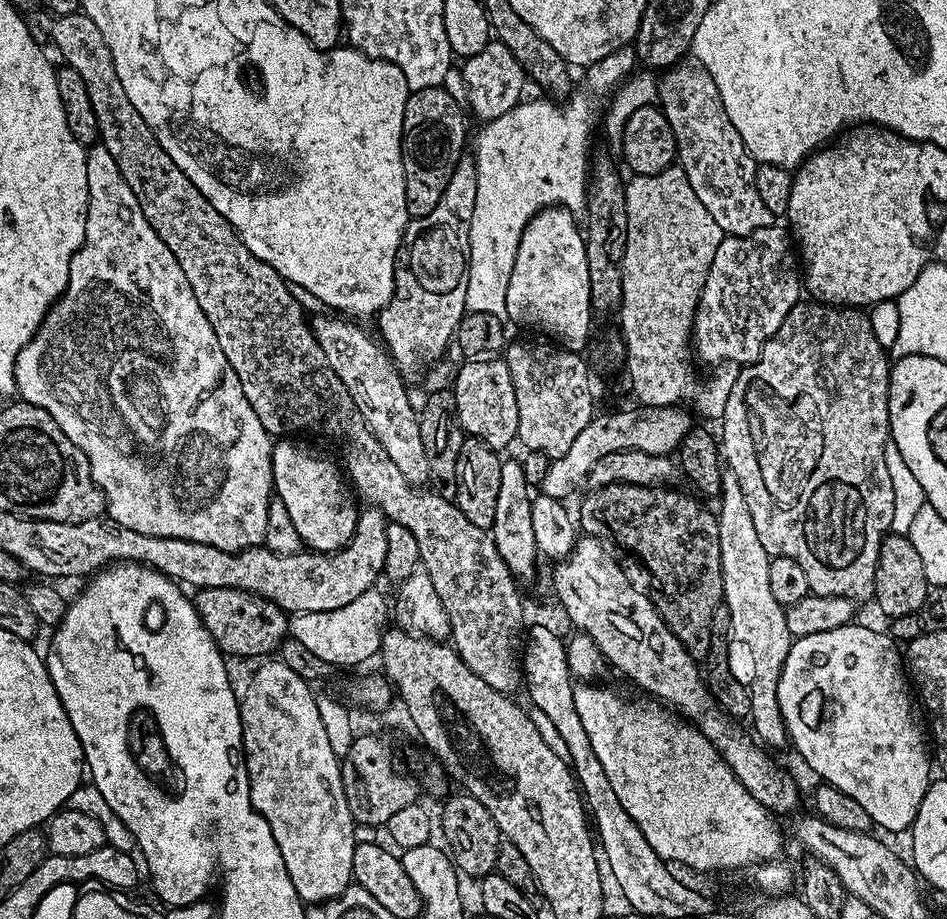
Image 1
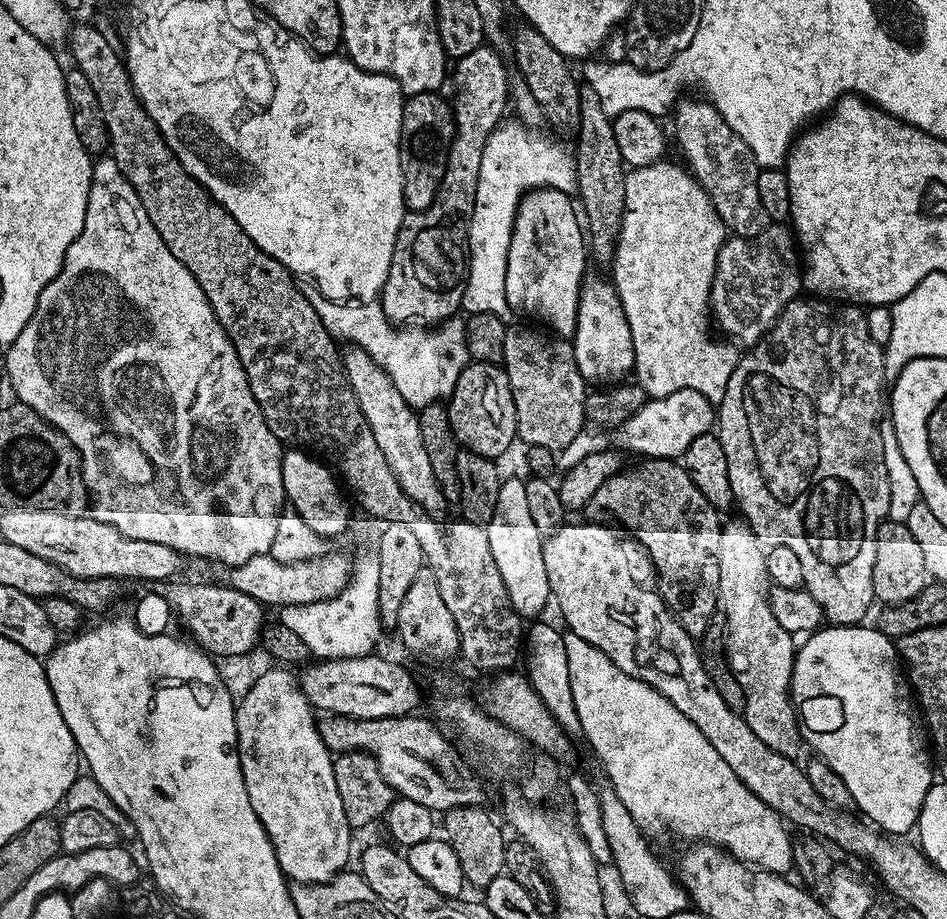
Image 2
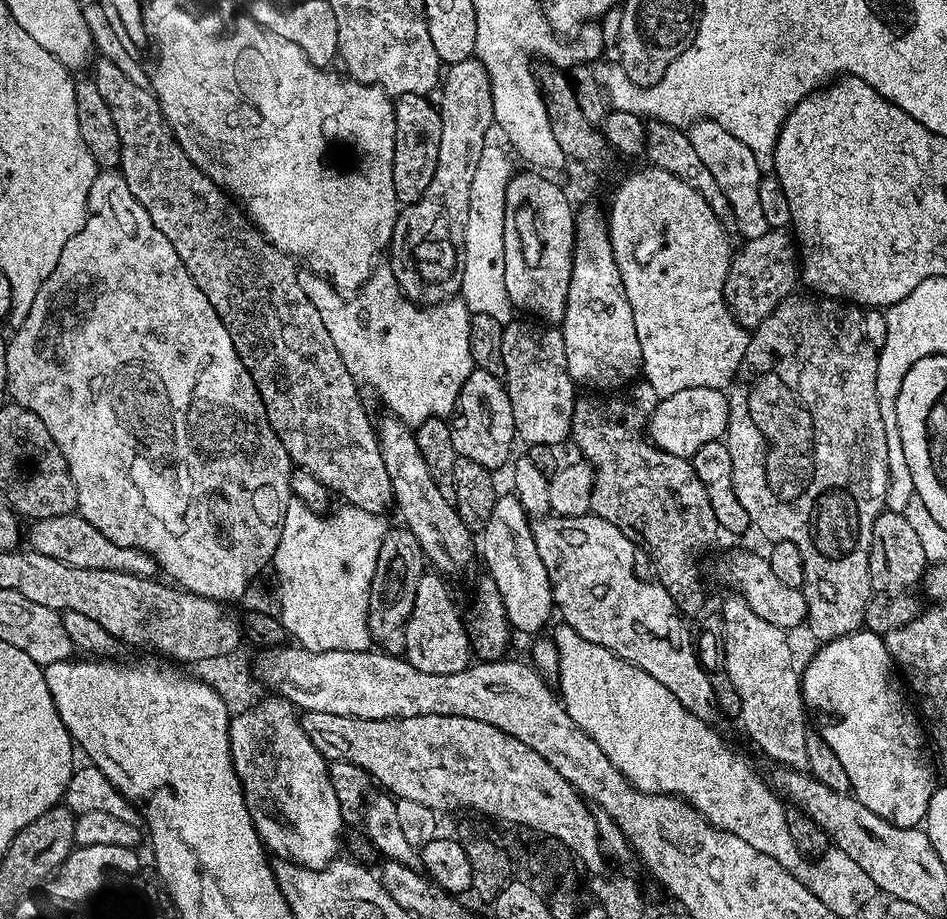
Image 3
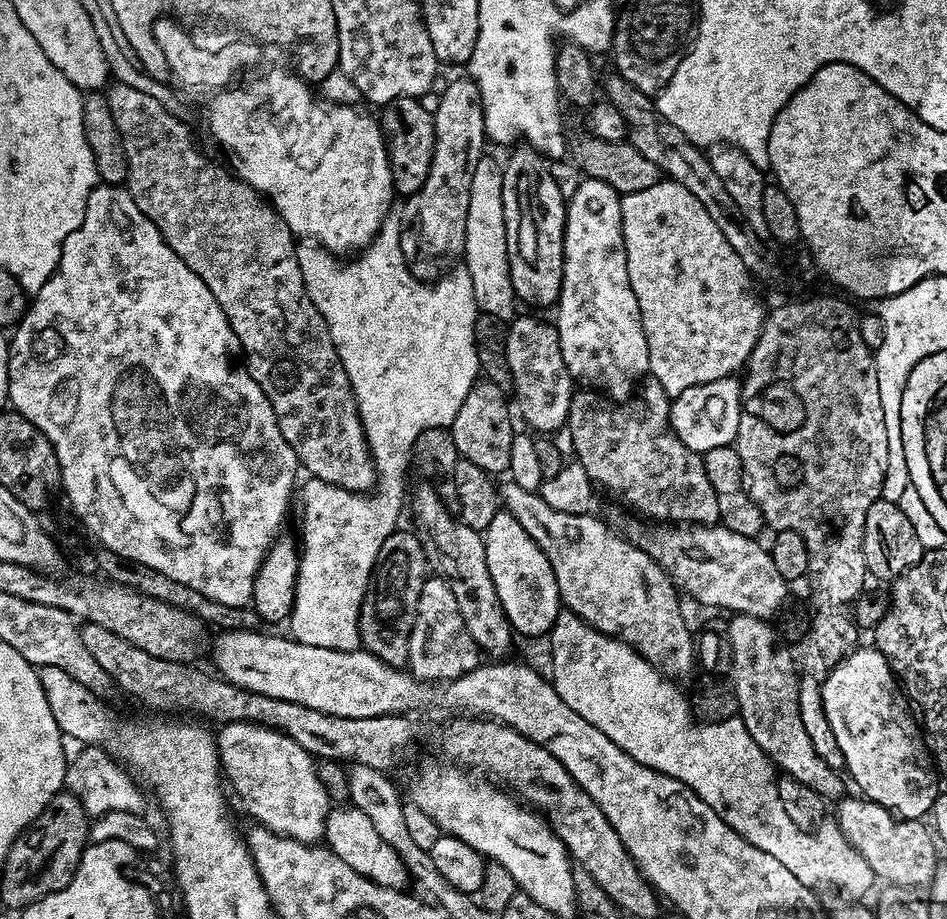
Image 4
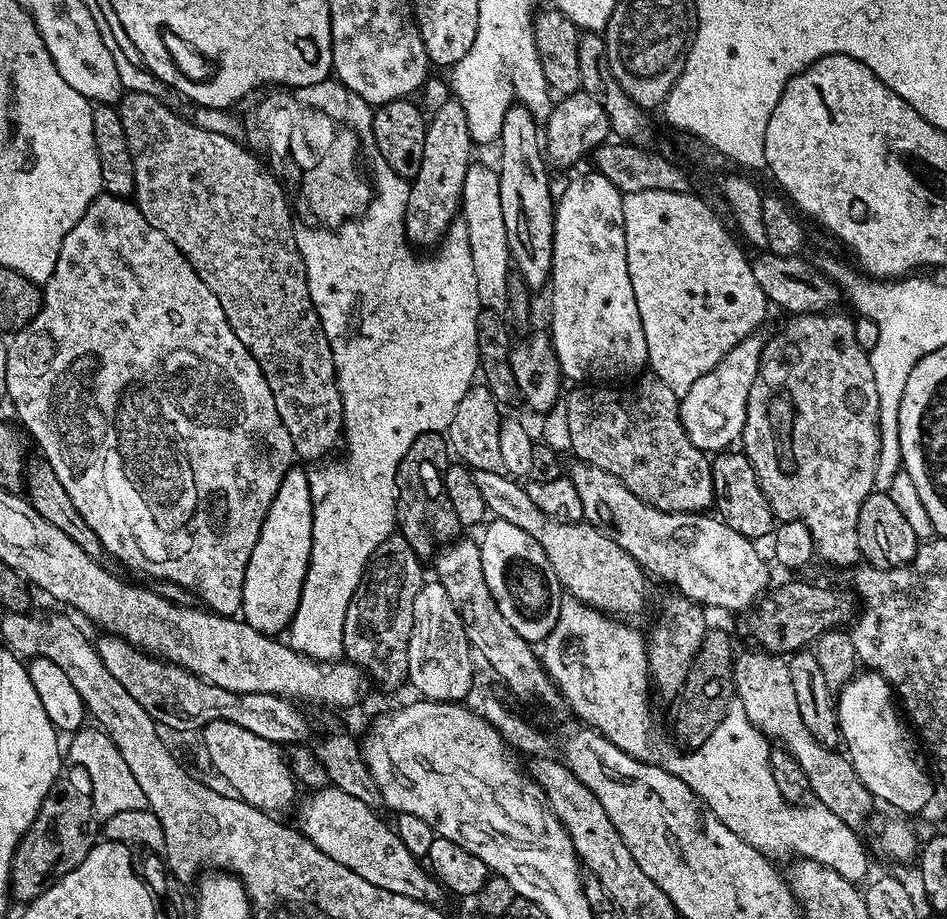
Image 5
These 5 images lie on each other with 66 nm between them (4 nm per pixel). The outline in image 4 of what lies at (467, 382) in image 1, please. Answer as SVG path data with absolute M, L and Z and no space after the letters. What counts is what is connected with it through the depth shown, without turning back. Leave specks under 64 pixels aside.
M477 379L470 394L466 394L466 402L462 402L450 429L457 453L463 459L474 462L474 466L482 466L482 470L490 474L507 473L510 466L510 446L514 435L511 415L513 416L510 411L510 400L505 389L499 388L489 380Z

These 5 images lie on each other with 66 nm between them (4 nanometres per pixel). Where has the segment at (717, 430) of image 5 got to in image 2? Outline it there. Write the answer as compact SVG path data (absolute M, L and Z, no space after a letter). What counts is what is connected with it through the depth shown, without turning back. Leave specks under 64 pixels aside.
M678 390L669 396L645 399L644 404L630 418L615 429L615 447L641 452L641 457L654 460L676 460L683 457L686 446L702 434L713 431L718 412L713 401L707 400L698 390Z

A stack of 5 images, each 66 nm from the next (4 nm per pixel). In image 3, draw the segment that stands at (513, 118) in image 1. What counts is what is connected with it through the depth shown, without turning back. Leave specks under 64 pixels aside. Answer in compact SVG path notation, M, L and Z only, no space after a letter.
M485 146L482 158L470 186L470 214L466 218L466 238L460 274L460 291L471 314L487 314L499 324L509 324L514 309L506 294L506 254L504 253L504 215L506 214L506 186L514 175L513 157L500 148Z

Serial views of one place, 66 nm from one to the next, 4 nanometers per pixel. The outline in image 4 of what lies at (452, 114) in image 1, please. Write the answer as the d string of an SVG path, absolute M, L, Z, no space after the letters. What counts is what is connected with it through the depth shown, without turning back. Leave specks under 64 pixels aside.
M403 96L383 105L378 112L380 131L388 145L388 161L392 167L392 187L397 193L410 197L422 190L430 162L434 158L434 118L432 112L415 96Z

